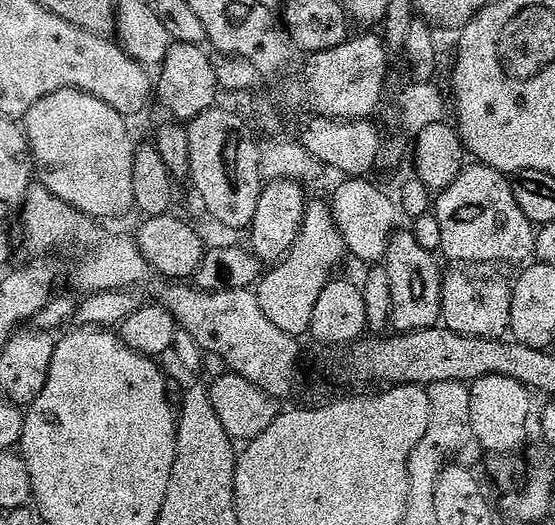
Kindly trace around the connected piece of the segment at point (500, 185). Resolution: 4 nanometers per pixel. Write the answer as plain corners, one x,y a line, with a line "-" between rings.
469,165
455,177
447,190
440,192
435,199
435,214
443,228
443,241
440,254
446,255
453,263
521,263
525,265
534,258
534,224
519,209
515,193
511,193
506,172
496,171
484,165

